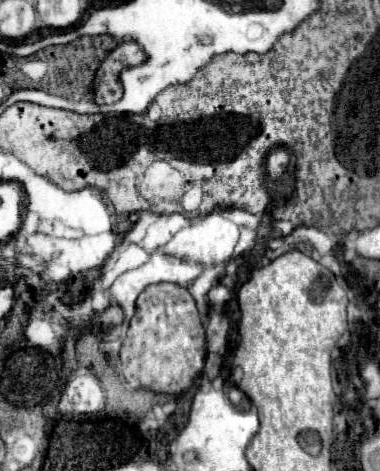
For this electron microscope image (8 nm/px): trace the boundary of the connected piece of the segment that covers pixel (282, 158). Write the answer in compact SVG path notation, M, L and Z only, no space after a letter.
M277 147L271 150L266 157L266 168L271 178L277 178L285 166L289 165L291 152L285 147Z

